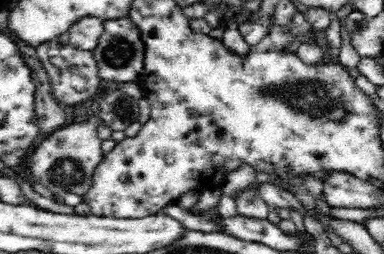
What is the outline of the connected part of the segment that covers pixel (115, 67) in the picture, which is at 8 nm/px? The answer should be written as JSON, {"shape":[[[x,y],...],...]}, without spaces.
{"shape":[[[128,16],[104,22],[104,30],[98,46],[93,50],[98,64],[99,76],[102,79],[119,83],[138,81],[143,74],[144,58],[146,56],[146,44],[142,40],[142,32]]]}

